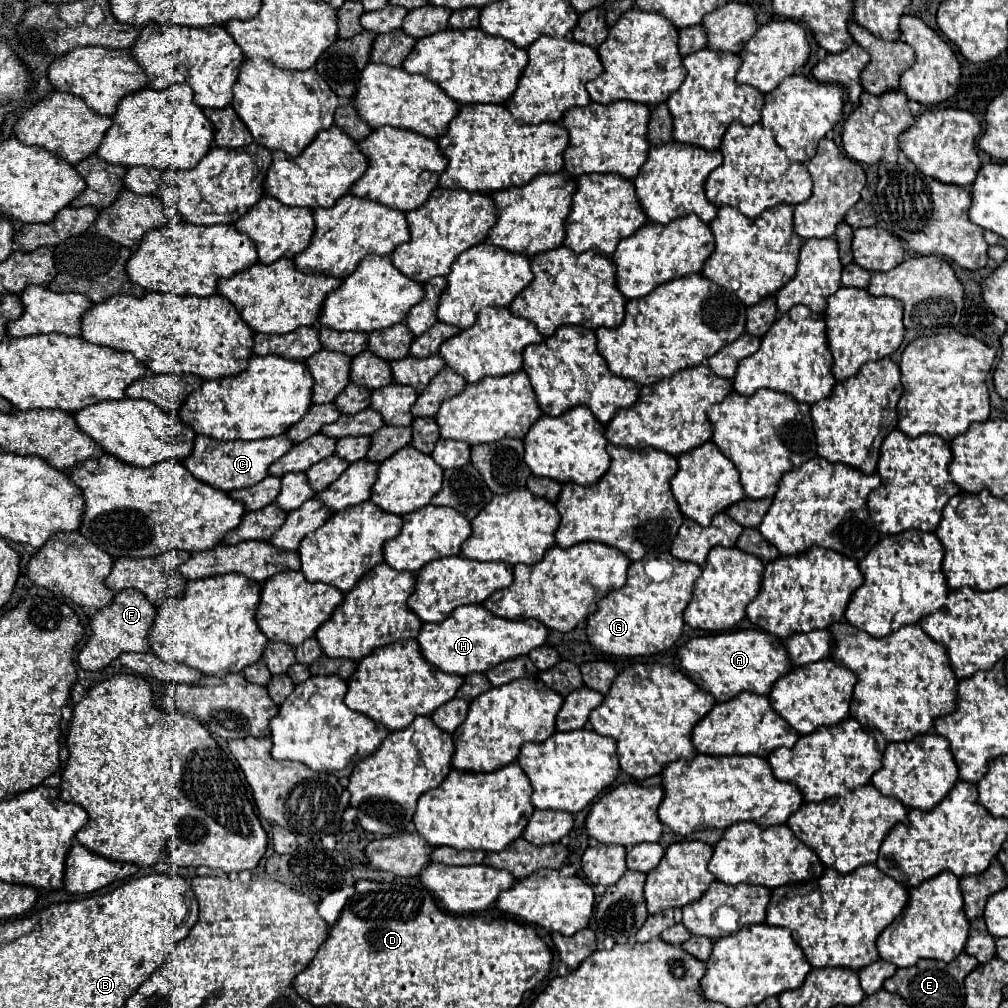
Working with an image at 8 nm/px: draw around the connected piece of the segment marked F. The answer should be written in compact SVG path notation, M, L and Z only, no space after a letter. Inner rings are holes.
M123 590L115 594L115 602L109 608L99 610L91 618L91 636L89 642L79 652L79 666L83 670L103 670L123 652L149 652L149 628L155 622L157 608L137 590Z

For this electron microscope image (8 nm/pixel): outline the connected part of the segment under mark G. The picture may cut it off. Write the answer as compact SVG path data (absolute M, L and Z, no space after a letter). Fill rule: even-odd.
M665 554L667 560L675 566L675 572L671 576L671 580L667 582L653 582L647 578L647 574L643 572L643 562L633 562L629 568L629 578L627 584L619 590L609 592L609 596L605 596L597 608L595 614L591 614L587 618L587 636L589 642L605 654L613 654L613 656L651 656L651 654L659 654L669 650L677 638L683 634L683 610L687 608L689 600L691 600L691 592L693 592L693 584L695 580L701 576L701 566L693 564L693 562L681 562L669 554Z

